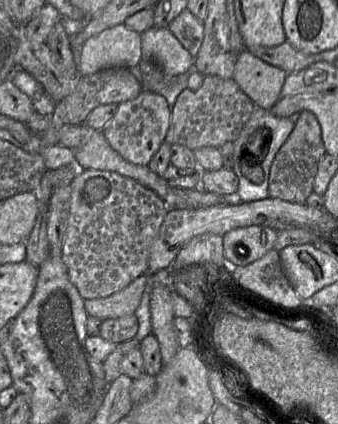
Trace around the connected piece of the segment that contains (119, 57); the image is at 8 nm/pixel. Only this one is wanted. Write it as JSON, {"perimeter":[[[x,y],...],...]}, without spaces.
{"perimeter":[[[118,24],[90,37],[81,46],[79,74],[88,76],[111,67],[136,69],[142,59],[141,34]]]}

